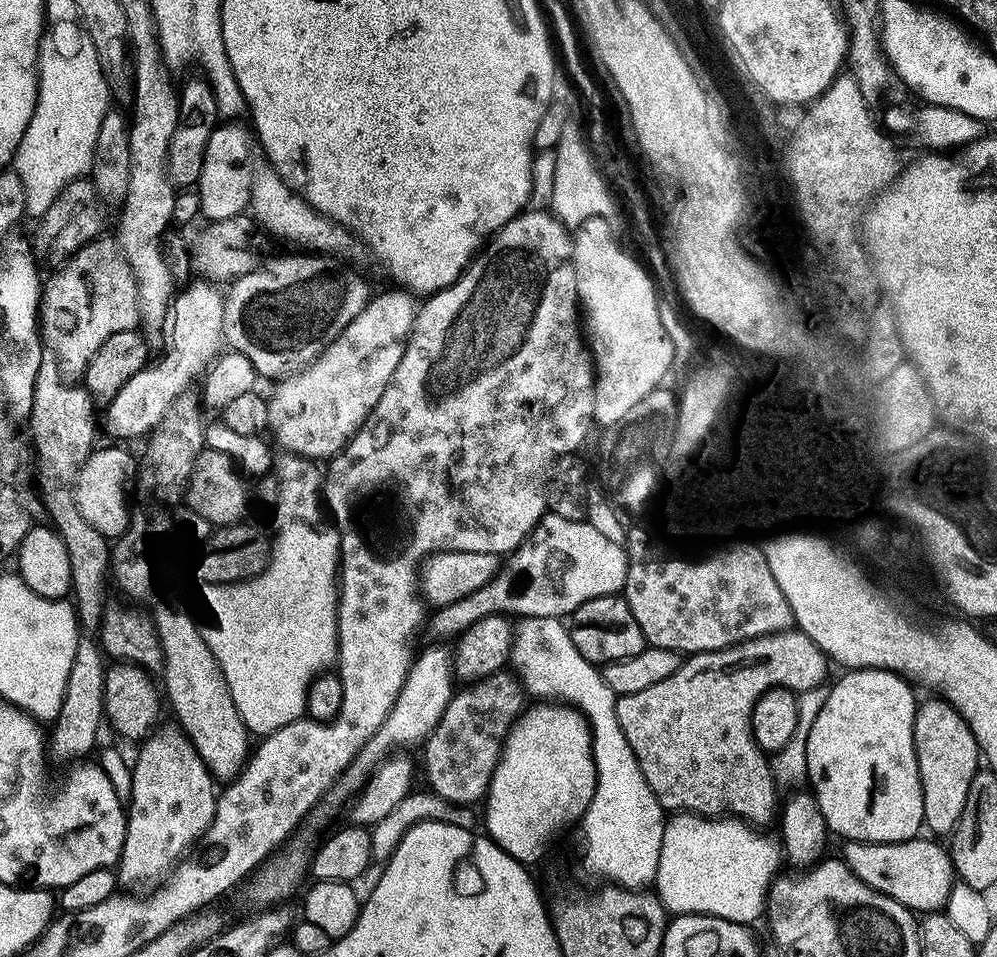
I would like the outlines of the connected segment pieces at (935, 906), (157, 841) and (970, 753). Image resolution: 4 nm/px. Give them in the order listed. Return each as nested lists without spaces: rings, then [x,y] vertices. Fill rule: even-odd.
[[[920,839],[903,840],[897,844],[850,840],[843,845],[845,848],[842,859],[849,870],[866,886],[870,886],[876,892],[884,892],[913,913],[932,914],[943,909],[948,902],[948,896],[951,894],[954,883],[954,869],[949,849],[945,845],[943,848],[942,845],[935,844],[932,840]]]
[[[179,727],[159,728],[144,737],[139,745],[141,748],[136,764],[134,760],[131,765],[132,794],[126,804],[124,851],[120,853],[118,864],[124,867],[125,874],[132,880],[152,880],[159,872],[168,872],[185,855],[183,852],[205,835],[215,816],[218,792],[212,789],[214,777],[202,762],[192,741]]]
[[[937,698],[937,700],[928,700],[917,707],[912,717],[912,745],[916,751],[916,766],[918,768],[918,778],[920,779],[920,793],[924,799],[924,824],[926,828],[929,828],[932,832],[944,832],[944,834],[951,833],[953,826],[958,822],[958,818],[962,812],[962,806],[966,800],[966,794],[968,793],[968,786],[970,783],[970,777],[977,771],[978,763],[976,764],[976,756],[978,760],[978,749],[976,747],[976,740],[972,737],[972,732],[968,729],[968,724],[958,713],[951,704],[945,702],[943,699]]]

